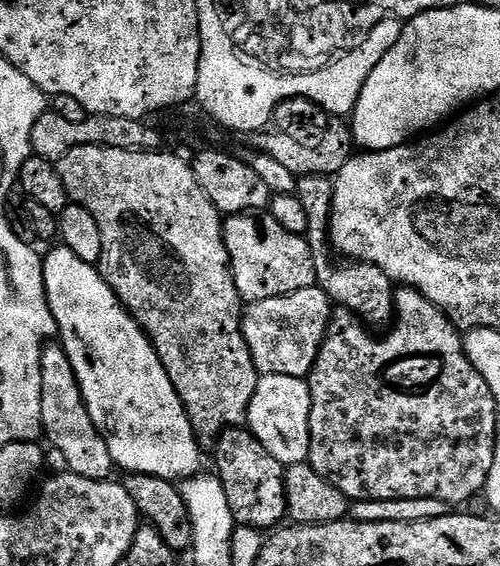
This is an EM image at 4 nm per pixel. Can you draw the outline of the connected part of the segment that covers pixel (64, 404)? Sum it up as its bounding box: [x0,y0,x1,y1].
[41,342,114,480]

